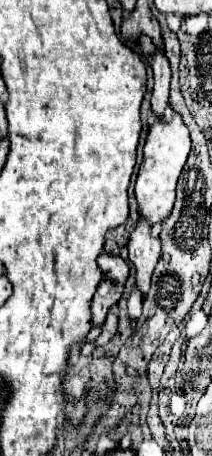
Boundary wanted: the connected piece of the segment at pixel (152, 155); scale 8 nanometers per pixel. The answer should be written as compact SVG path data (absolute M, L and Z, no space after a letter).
M178 114L172 116L170 122L156 120L156 124L150 128L150 134L144 144L144 158L138 170L136 178L136 200L138 200L138 212L144 220L148 220L152 226L164 222L174 206L176 198L176 180L182 172L182 166L186 164L186 158L190 154L190 134L184 126L182 118Z

